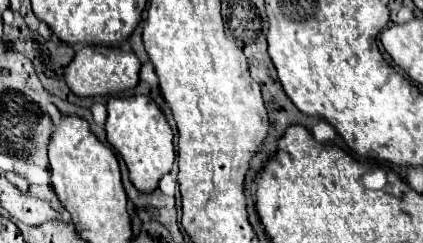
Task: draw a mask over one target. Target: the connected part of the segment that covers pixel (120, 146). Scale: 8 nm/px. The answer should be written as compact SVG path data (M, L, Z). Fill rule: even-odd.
M110 96L108 98L108 120L106 120L106 136L108 142L120 152L124 158L130 180L140 192L152 192L158 186L158 180L172 170L174 164L174 134L170 130L170 124L158 104L146 96Z

